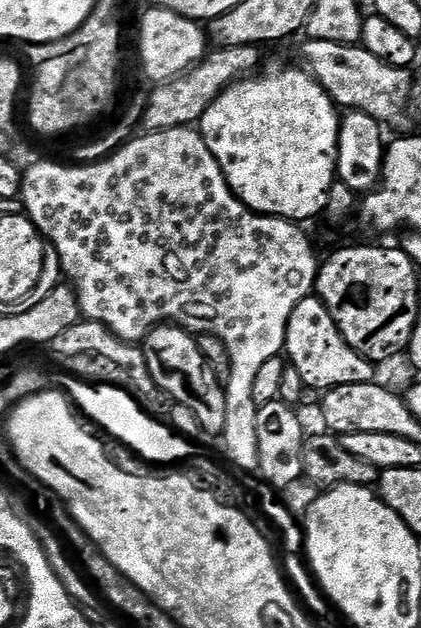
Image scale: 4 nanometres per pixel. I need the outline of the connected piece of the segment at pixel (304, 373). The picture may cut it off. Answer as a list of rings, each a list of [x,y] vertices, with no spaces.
[[[316,294],[303,298],[299,306],[291,313],[291,322],[287,322],[285,335],[285,351],[288,363],[299,370],[299,378],[307,387],[314,387],[322,394],[339,386],[355,386],[356,384],[372,384],[374,361],[365,360],[347,346],[343,334],[339,334],[339,326],[335,326],[335,318],[327,310],[324,302]]]

